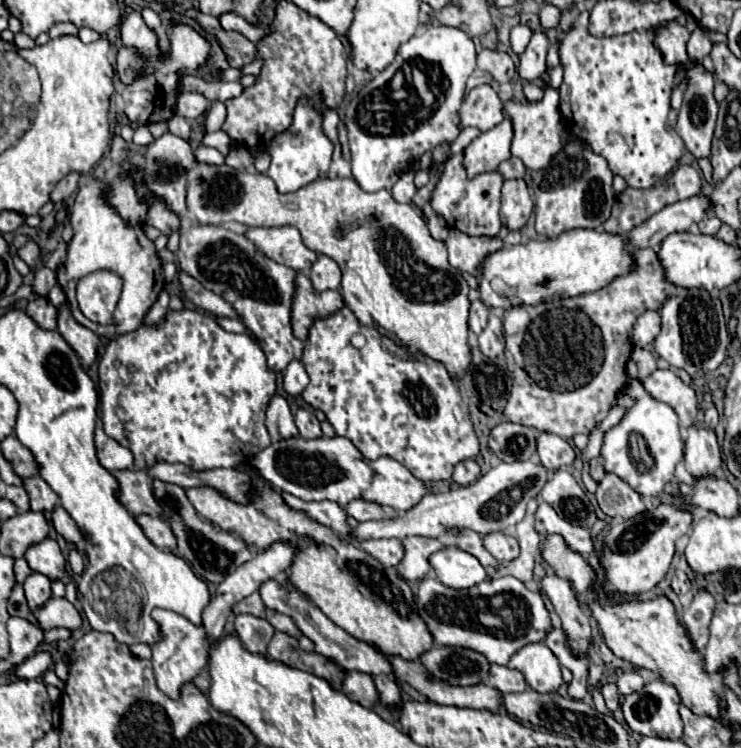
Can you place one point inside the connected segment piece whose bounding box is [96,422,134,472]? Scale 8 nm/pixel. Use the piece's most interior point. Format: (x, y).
(112, 456)

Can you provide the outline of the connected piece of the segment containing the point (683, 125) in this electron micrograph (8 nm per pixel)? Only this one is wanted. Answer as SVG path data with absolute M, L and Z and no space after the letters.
M702 66L688 68L686 76L690 76L690 84L688 84L688 90L684 92L684 102L678 114L676 132L682 138L684 146L696 158L710 158L712 136L714 136L714 126L716 126L716 116L718 116L718 102L714 98L714 76L708 74Z

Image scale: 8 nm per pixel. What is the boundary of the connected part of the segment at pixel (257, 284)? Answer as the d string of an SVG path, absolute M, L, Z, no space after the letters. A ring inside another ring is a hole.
M192 226L188 230L182 230L176 256L180 268L186 274L196 278L204 288L210 288L216 294L224 296L240 312L240 316L244 316L242 322L254 336L262 340L260 348L268 358L270 370L284 370L290 360L302 358L304 342L292 334L290 326L296 276L292 268L266 258L244 234L236 234L220 226Z

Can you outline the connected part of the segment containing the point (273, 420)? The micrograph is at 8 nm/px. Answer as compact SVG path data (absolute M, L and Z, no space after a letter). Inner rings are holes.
M272 396L266 412L266 428L270 432L272 442L288 436L296 436L298 428L294 424L294 416L290 412L290 406L284 396Z

